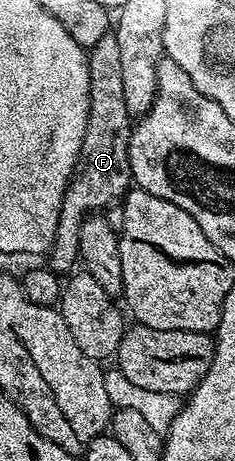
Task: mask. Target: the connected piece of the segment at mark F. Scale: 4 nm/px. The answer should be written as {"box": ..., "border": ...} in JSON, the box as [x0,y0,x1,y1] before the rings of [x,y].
{"box":[48,33,132,276],"border":[[[108,33],[97,44],[89,47],[88,61],[90,103],[84,140],[80,144],[74,175],[70,178],[70,185],[66,187],[62,211],[58,217],[58,230],[54,233],[54,243],[48,251],[49,269],[59,276],[73,271],[79,261],[78,241],[84,219],[91,217],[95,212],[113,207],[126,197],[127,190],[132,186],[130,176],[132,115],[128,112],[128,104],[124,100],[124,72],[120,68],[120,44],[117,37],[113,33]]]}

